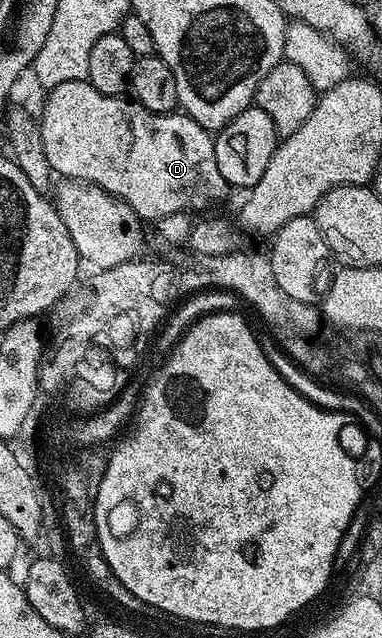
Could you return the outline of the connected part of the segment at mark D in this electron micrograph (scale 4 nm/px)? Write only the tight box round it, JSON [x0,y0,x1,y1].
[37,80,229,222]

